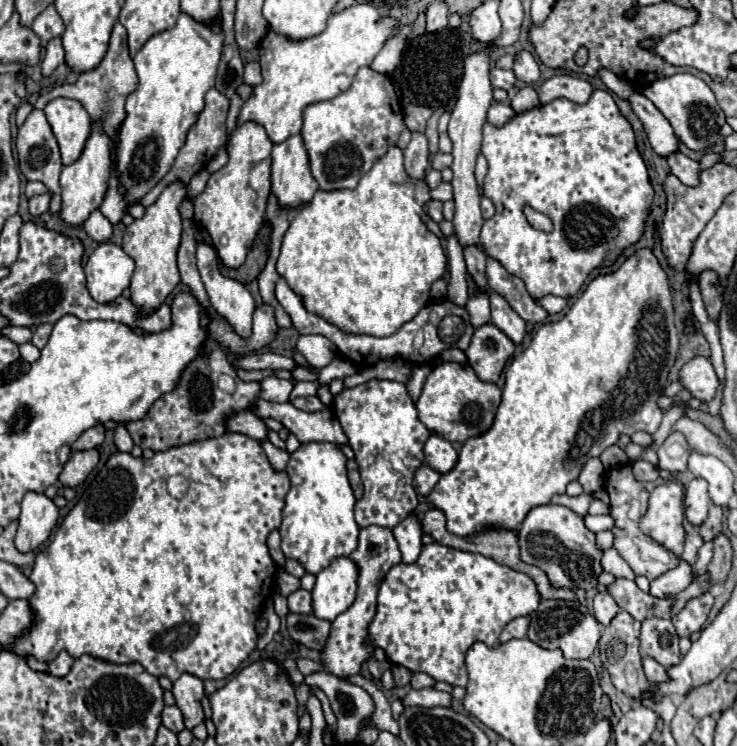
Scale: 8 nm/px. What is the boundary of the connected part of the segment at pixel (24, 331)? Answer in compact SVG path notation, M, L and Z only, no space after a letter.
M8 326L4 328L4 336L8 336L16 344L26 344L32 338L32 332L28 328L18 328L18 326Z

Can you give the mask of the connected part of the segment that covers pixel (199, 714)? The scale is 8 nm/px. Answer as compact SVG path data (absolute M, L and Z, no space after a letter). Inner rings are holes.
M182 674L172 684L172 694L176 698L176 706L182 710L186 728L194 728L200 722L204 722L204 712L200 706L200 700L204 696L204 684L200 678L192 674Z

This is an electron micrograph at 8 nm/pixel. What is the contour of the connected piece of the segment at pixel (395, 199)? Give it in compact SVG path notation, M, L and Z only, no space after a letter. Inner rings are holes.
M390 146L372 170L360 178L354 190L318 190L314 194L314 198L290 222L282 240L276 270L286 278L288 286L296 294L304 296L308 310L320 314L344 332L388 336L428 304L432 282L446 270L442 242L438 236L430 234L420 214L424 212L424 204L430 200L446 202L451 199L453 189L446 182L432 190L424 180L412 180L402 166L402 150L398 146Z

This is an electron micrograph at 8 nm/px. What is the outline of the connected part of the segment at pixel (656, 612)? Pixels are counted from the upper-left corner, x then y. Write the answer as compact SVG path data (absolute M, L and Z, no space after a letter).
M708 572L694 578L692 584L682 590L680 594L672 598L652 598L650 594L642 592L632 580L618 578L612 586L608 586L608 592L616 600L616 604L634 616L634 620L646 620L652 616L658 618L674 618L692 598L698 598L706 594L710 588L708 584Z

